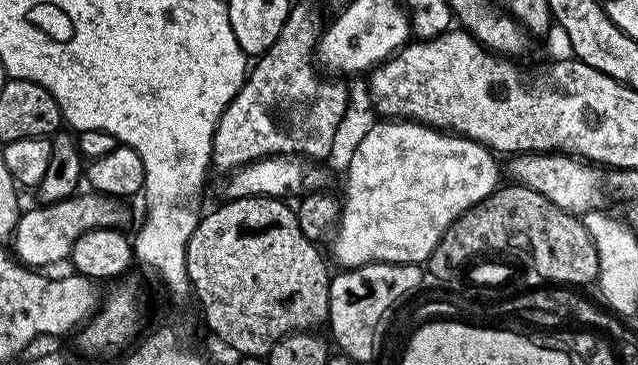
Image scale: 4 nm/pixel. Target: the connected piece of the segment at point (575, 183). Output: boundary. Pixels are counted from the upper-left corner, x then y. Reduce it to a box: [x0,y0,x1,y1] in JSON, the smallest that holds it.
[511,152,604,216]

